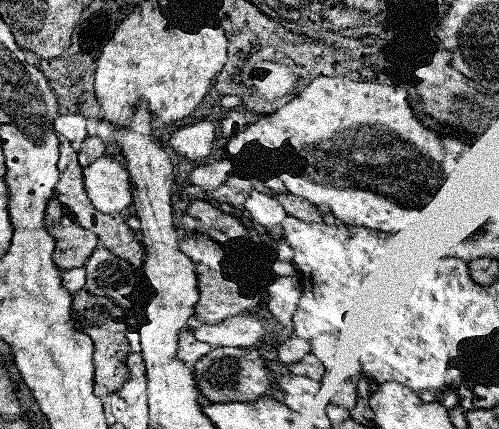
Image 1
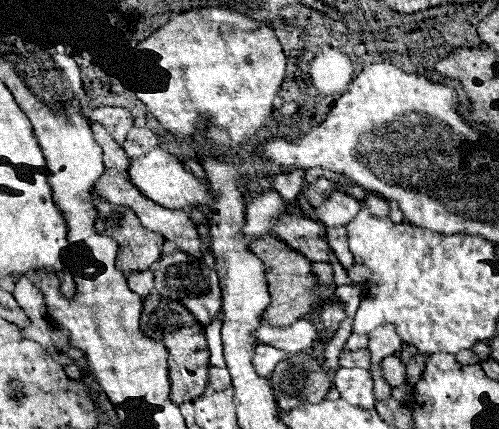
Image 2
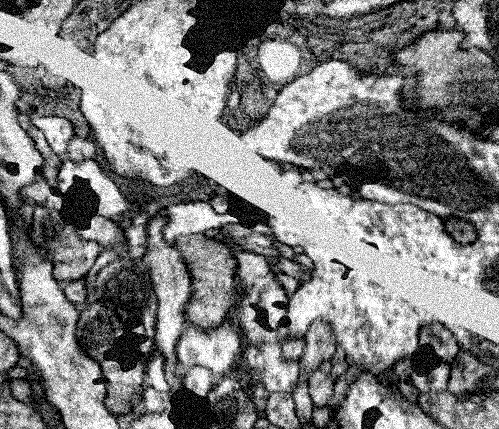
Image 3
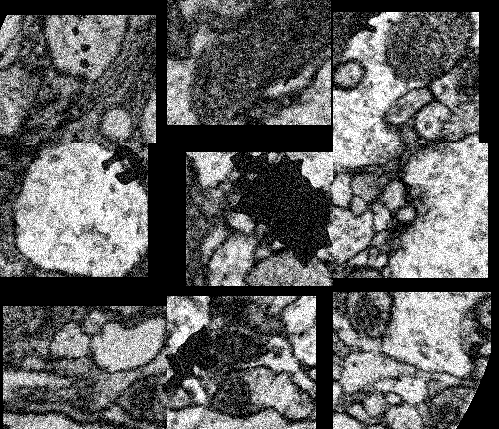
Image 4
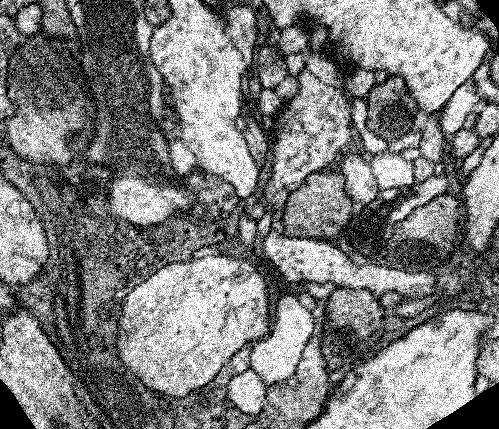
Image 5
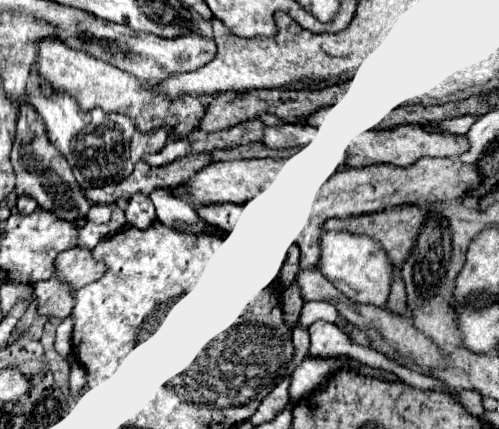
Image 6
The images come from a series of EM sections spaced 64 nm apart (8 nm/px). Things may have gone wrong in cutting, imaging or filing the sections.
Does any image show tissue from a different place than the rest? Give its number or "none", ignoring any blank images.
6

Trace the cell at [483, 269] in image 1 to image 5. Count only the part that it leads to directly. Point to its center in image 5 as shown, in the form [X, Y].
[157, 8]

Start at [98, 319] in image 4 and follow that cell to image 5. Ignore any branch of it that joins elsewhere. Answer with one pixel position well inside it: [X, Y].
[240, 361]

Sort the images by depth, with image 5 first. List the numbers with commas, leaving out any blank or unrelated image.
5, 4, 3, 2, 1

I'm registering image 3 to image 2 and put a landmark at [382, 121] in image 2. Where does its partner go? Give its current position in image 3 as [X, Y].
[327, 114]

